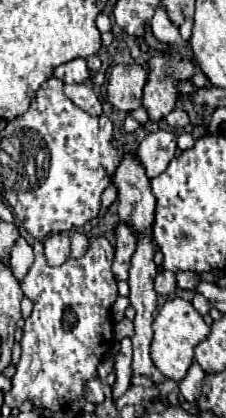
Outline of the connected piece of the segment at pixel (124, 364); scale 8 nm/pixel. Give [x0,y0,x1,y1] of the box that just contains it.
[113,337,133,399]

